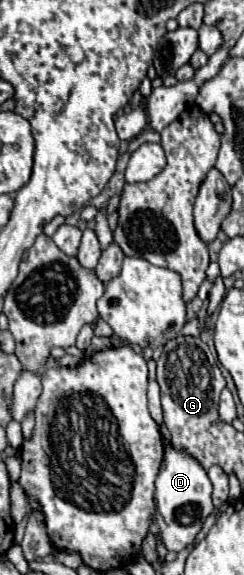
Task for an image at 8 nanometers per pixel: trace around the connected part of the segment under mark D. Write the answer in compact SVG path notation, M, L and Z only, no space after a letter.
M167 445L155 487L157 487L155 489L155 505L157 505L159 531L163 535L165 547L169 551L179 553L181 549L185 549L187 545L193 543L203 521L215 509L211 503L211 481L209 481L205 469L191 455Z

